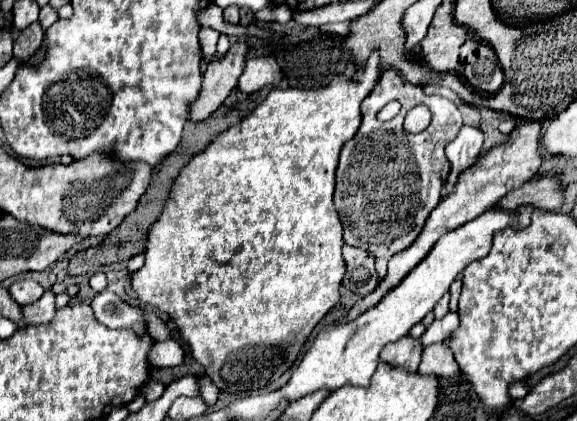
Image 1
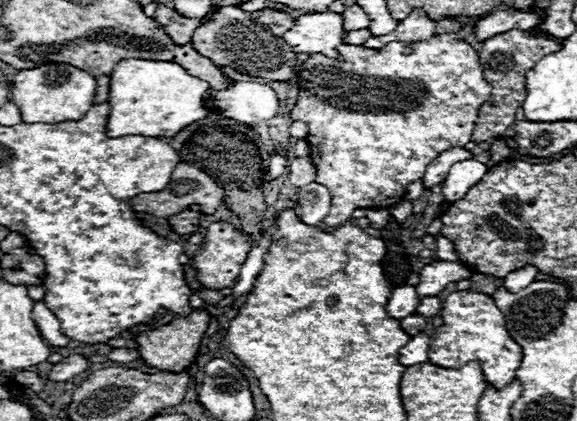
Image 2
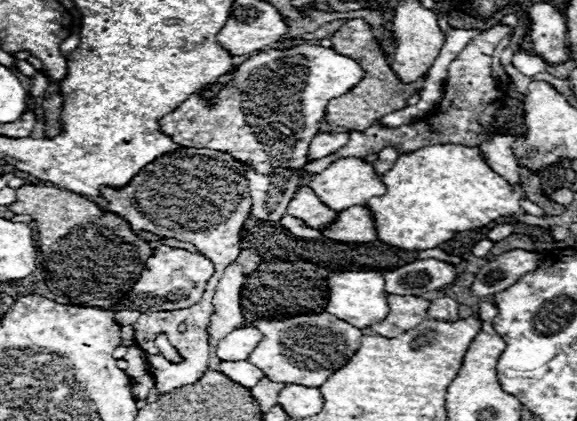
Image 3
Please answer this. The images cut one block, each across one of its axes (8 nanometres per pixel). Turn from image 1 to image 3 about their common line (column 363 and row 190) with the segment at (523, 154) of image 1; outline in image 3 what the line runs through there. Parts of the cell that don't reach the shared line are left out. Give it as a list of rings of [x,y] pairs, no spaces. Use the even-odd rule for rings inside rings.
[[[308,186],[298,188],[298,192],[292,198],[286,212],[290,216],[304,220],[310,228],[328,228],[332,224],[332,220],[336,220],[336,216],[338,216],[338,212],[328,208],[324,202],[320,202],[320,198]]]

